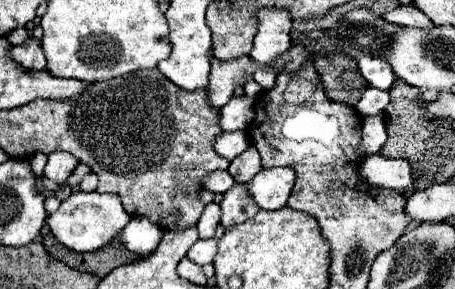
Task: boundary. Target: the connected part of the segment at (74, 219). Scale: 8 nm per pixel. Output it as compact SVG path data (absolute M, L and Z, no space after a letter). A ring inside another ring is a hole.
M75 190L67 200L61 202L59 210L47 218L51 234L75 252L93 252L111 242L129 224L131 216L125 212L119 196Z

